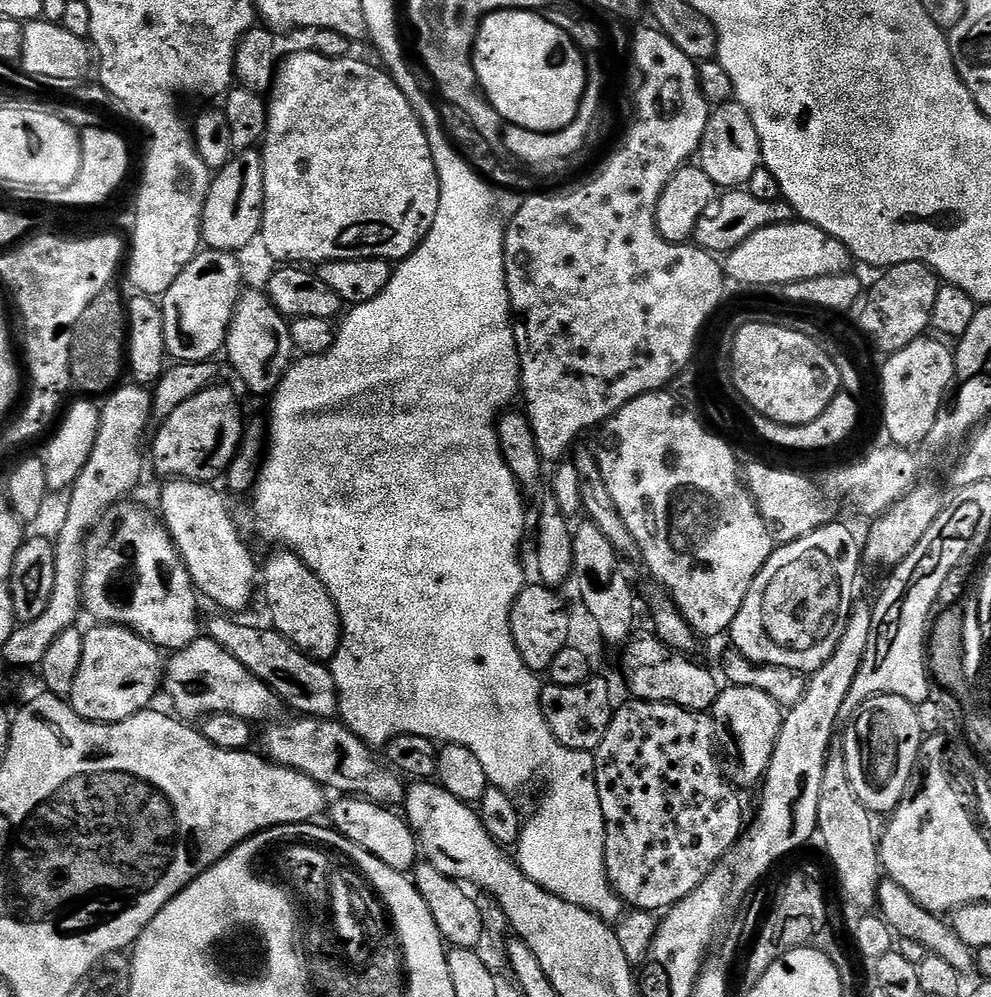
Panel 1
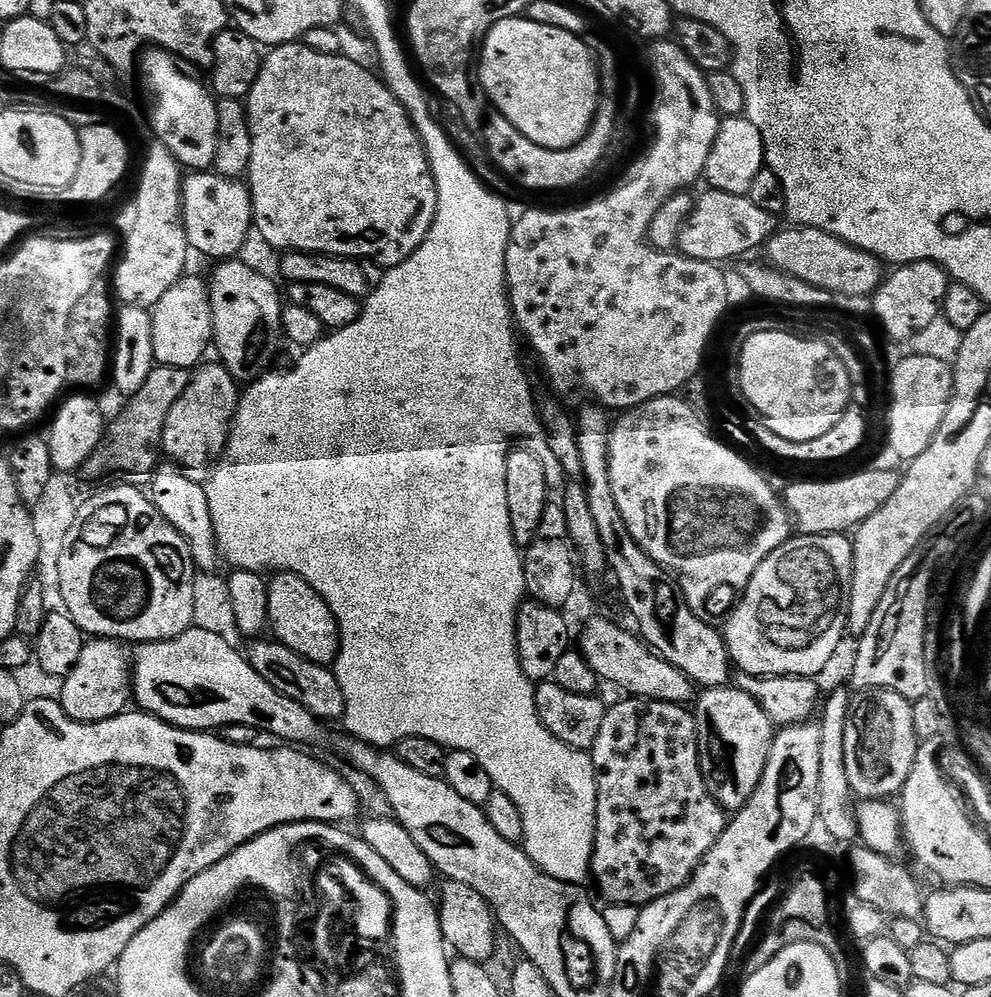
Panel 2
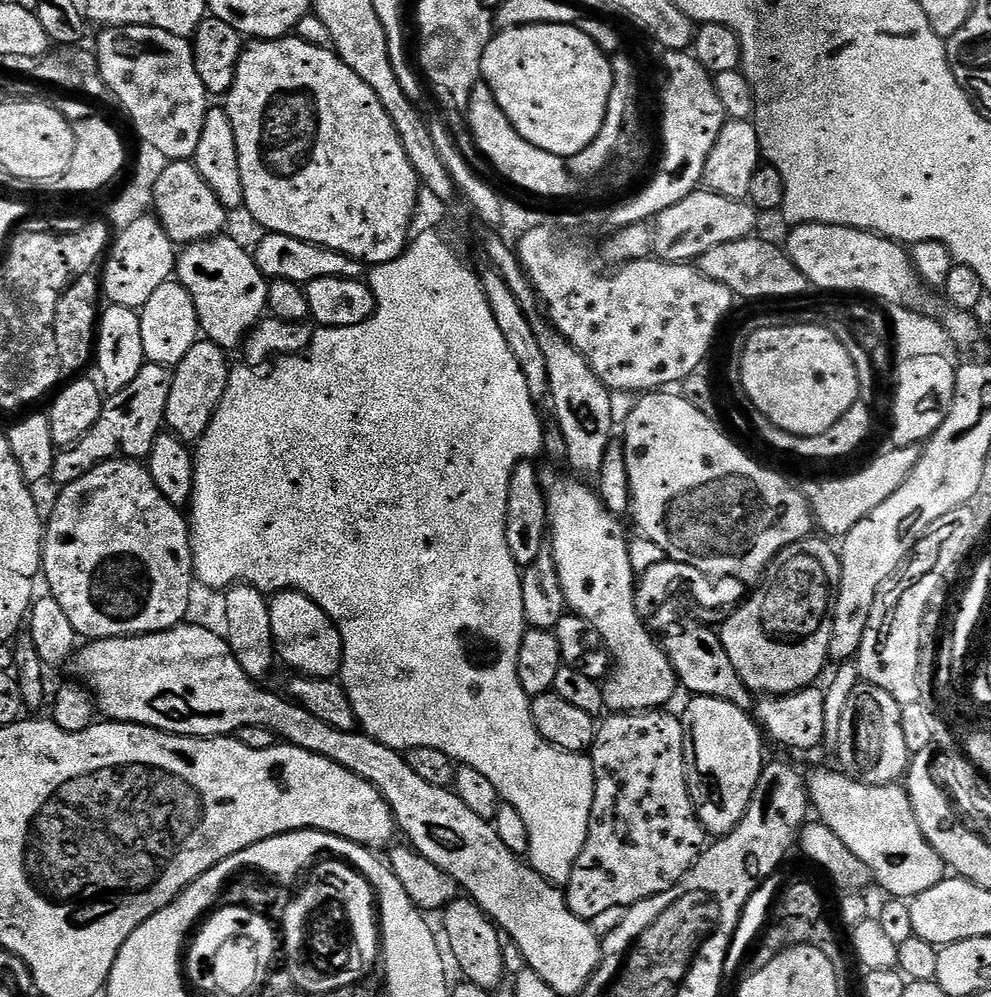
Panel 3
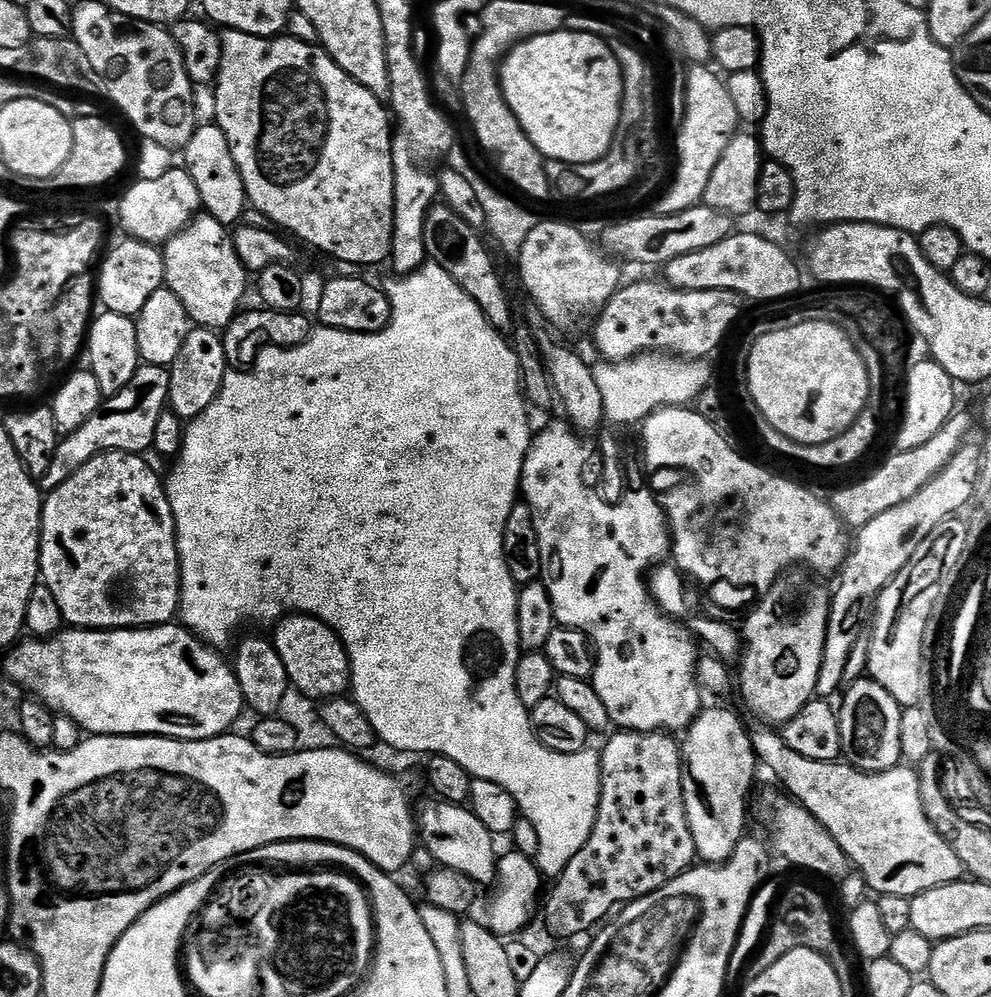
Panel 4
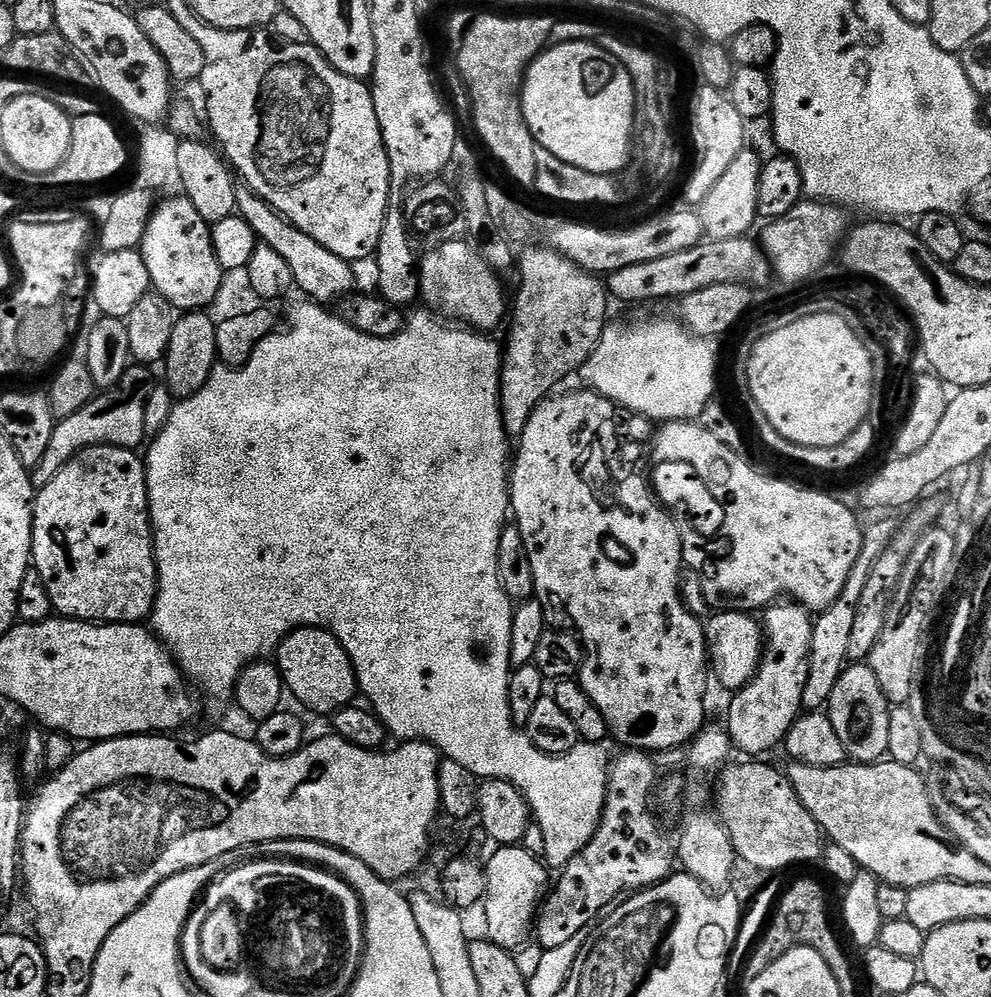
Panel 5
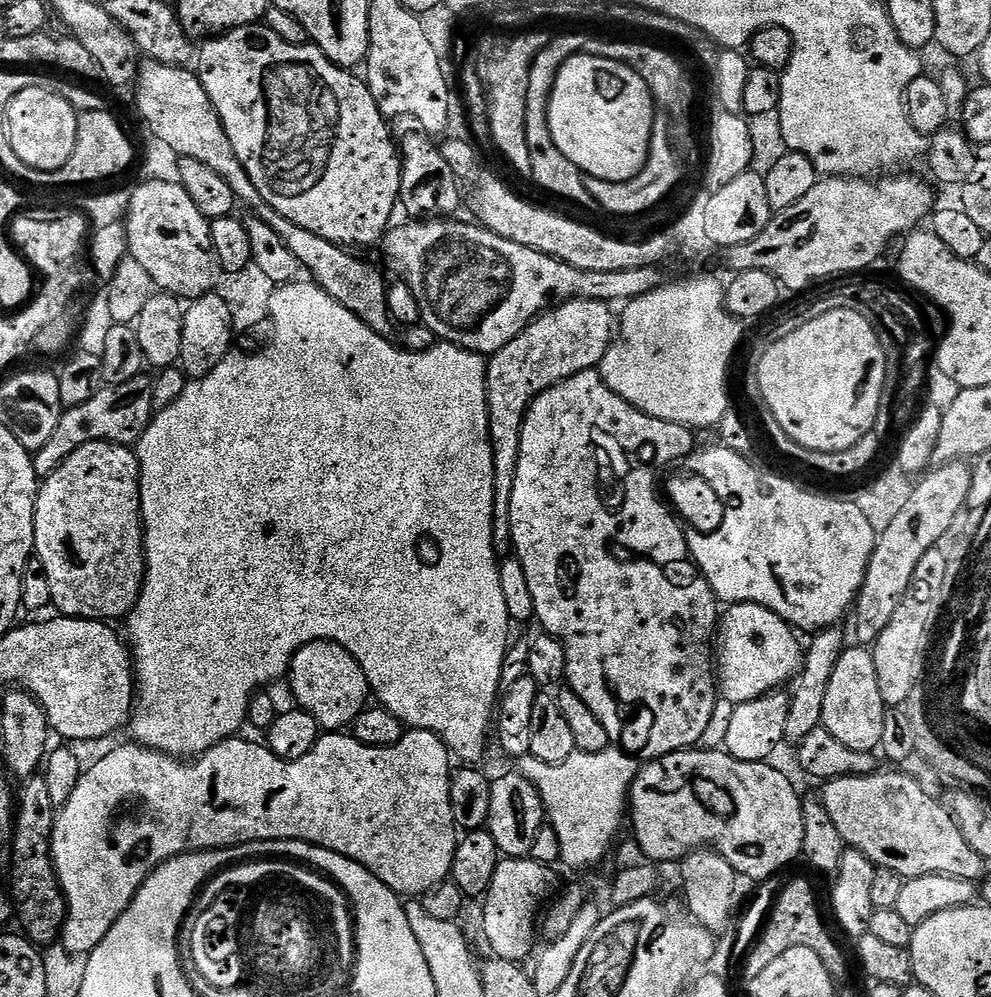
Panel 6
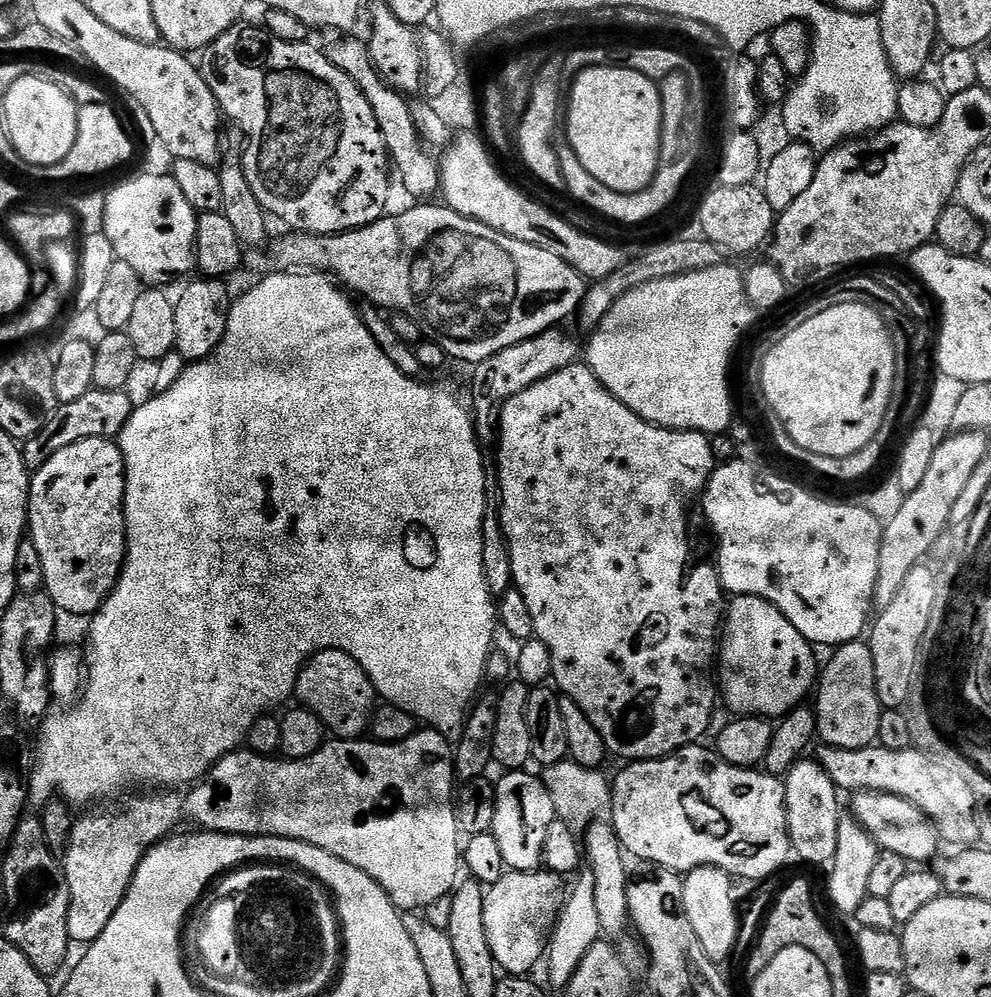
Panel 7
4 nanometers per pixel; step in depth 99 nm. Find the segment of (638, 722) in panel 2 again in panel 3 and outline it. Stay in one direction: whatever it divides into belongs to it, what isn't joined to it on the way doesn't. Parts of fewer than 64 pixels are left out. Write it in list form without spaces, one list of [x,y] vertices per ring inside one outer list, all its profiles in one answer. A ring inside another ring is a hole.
[[[649,710],[646,712],[618,712],[607,717],[609,720],[596,729],[596,740],[590,749],[590,759],[594,766],[594,806],[590,814],[590,830],[586,838],[586,846],[582,846],[582,854],[578,854],[578,862],[574,862],[574,870],[566,885],[566,895],[570,910],[578,918],[596,922],[599,916],[612,912],[615,908],[627,910],[634,904],[654,898],[666,890],[670,890],[691,868],[696,865],[704,849],[709,847],[710,837],[705,832],[702,822],[696,813],[692,795],[688,789],[688,734],[684,721],[679,715],[671,716],[668,710]]]

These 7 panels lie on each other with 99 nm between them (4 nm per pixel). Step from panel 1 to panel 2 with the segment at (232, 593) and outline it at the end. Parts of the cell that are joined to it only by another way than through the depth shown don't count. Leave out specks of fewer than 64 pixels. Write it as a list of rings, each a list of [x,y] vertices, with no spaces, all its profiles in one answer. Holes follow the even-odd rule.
[[[161,463],[156,471],[151,473],[152,488],[150,487],[150,495],[154,506],[162,514],[162,518],[166,518],[166,522],[170,522],[170,526],[174,526],[174,530],[178,530],[178,534],[182,534],[182,538],[186,538],[197,569],[201,573],[215,573],[217,571],[216,563],[221,563],[222,557],[216,549],[216,535],[214,534],[214,522],[210,516],[210,502],[206,502],[206,490],[203,483],[199,479],[196,481],[192,476],[195,475],[189,474],[179,464]]]

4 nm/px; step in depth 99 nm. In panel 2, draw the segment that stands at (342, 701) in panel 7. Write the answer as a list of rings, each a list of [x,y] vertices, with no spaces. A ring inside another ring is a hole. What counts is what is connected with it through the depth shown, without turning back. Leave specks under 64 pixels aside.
[[[293,572],[275,573],[267,581],[269,594],[268,624],[279,643],[285,644],[303,660],[325,666],[335,665],[340,652],[340,627],[330,606],[306,581]],[[276,635],[276,636],[275,636]]]

